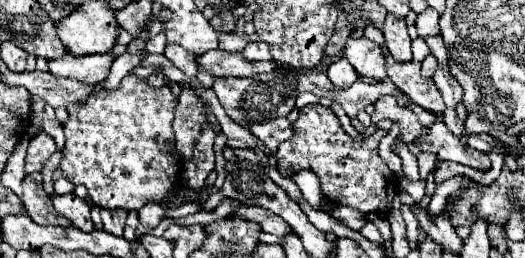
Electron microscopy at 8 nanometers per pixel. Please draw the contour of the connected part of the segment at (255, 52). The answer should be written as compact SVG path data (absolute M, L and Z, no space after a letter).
M263 41L249 43L249 45L241 51L241 55L243 55L243 59L247 59L247 61L271 61L269 47L267 47Z

